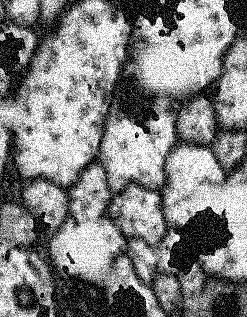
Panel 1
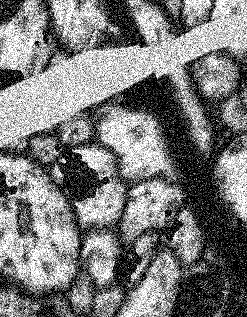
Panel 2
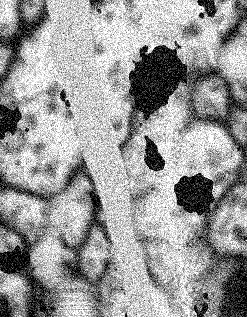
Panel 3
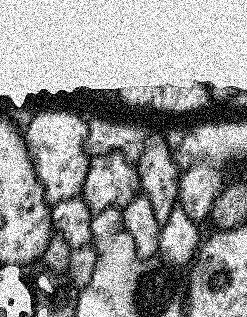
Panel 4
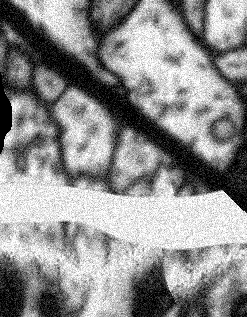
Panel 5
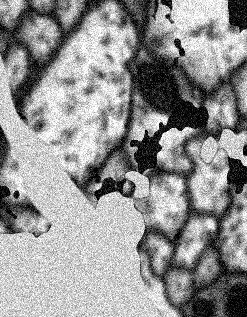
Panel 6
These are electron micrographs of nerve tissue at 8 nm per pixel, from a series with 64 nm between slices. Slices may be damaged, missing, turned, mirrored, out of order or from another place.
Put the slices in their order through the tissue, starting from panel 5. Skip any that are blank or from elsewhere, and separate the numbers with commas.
5, 3, 2, 1, 4, 6

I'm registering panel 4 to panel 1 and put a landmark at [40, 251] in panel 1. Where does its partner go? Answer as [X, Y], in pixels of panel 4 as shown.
[208, 234]

